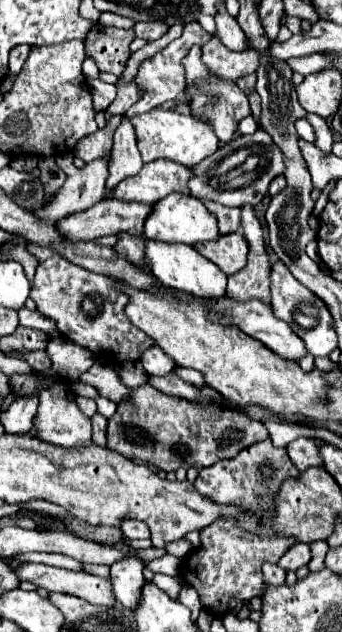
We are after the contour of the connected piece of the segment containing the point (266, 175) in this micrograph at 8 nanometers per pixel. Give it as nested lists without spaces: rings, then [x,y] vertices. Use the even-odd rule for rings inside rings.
[[[258,128],[254,134],[238,136],[236,140],[230,140],[228,144],[222,144],[212,156],[204,158],[196,168],[192,166],[190,170],[192,170],[192,178],[188,182],[188,188],[190,188],[192,196],[196,196],[200,200],[212,200],[212,202],[218,202],[222,206],[242,206],[242,204],[258,204],[264,198],[270,182],[276,176],[284,174],[286,166],[284,166],[284,154],[282,154],[282,150],[278,150],[278,146],[274,146],[270,134],[266,134],[266,132],[262,132]],[[242,148],[248,150],[250,156],[258,156],[256,168],[252,168],[248,172],[242,172],[240,176],[234,176],[234,168],[230,172],[222,172],[220,174],[220,166],[218,164],[222,160],[226,160],[230,154],[234,154],[234,152],[238,152]]]

